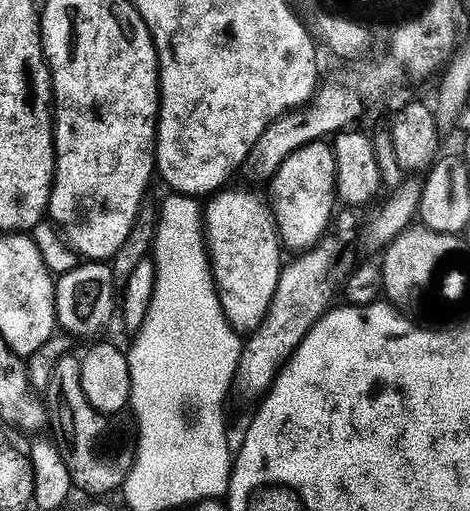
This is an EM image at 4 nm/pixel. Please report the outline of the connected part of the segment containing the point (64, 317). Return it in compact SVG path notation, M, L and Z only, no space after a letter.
M104 262L81 263L75 270L70 270L61 279L57 279L54 287L54 312L56 322L74 338L94 338L102 334L110 326L110 321L116 318L120 306L120 290L114 287L116 273L113 265Z

